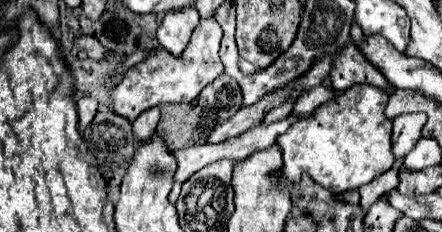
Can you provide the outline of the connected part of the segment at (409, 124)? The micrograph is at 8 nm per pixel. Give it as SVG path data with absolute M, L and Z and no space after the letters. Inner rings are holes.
M425 113L399 115L393 119L393 153L397 159L405 157L405 153L409 153L421 139L421 129L425 121Z

